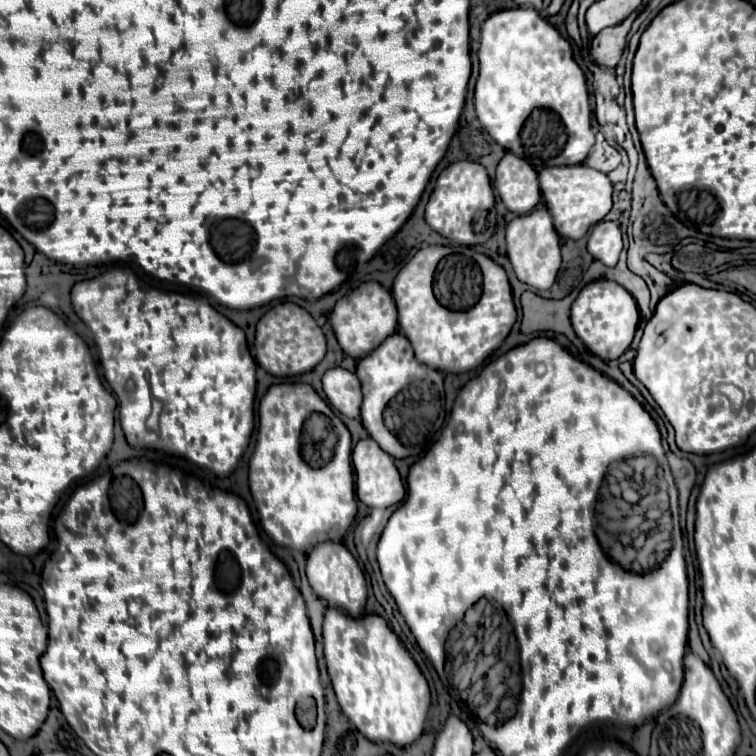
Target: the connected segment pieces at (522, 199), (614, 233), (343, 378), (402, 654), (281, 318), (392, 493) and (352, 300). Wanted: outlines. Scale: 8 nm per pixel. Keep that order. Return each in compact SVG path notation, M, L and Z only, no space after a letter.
M505 153L497 165L495 187L505 207L517 215L533 211L541 199L537 171L513 153Z
M613 221L597 223L591 229L587 249L595 259L603 261L607 267L615 267L623 251L623 239L621 239L619 225Z
M343 367L329 369L323 377L323 391L329 403L349 419L359 419L361 411L361 383L355 373Z
M329 609L323 623L323 649L337 703L343 715L357 727L357 731L361 731L361 735L365 735L371 743L391 743L397 747L409 747L423 735L431 707L429 685L385 619L377 615L353 619L337 609Z
M283 303L271 309L259 323L255 335L257 363L271 375L281 379L293 379L313 371L325 357L327 341L317 321L299 305Z
M371 437L361 439L353 449L353 465L355 465L355 477L357 477L357 497L367 507L393 507L405 499L405 487L401 481L401 475L393 463L393 457L385 453Z
M369 281L357 287L355 291L351 291L341 301L337 301L331 313L331 325L345 355L353 359L361 359L373 349L377 349L389 335L397 333L397 307L389 291L385 291L375 281Z

